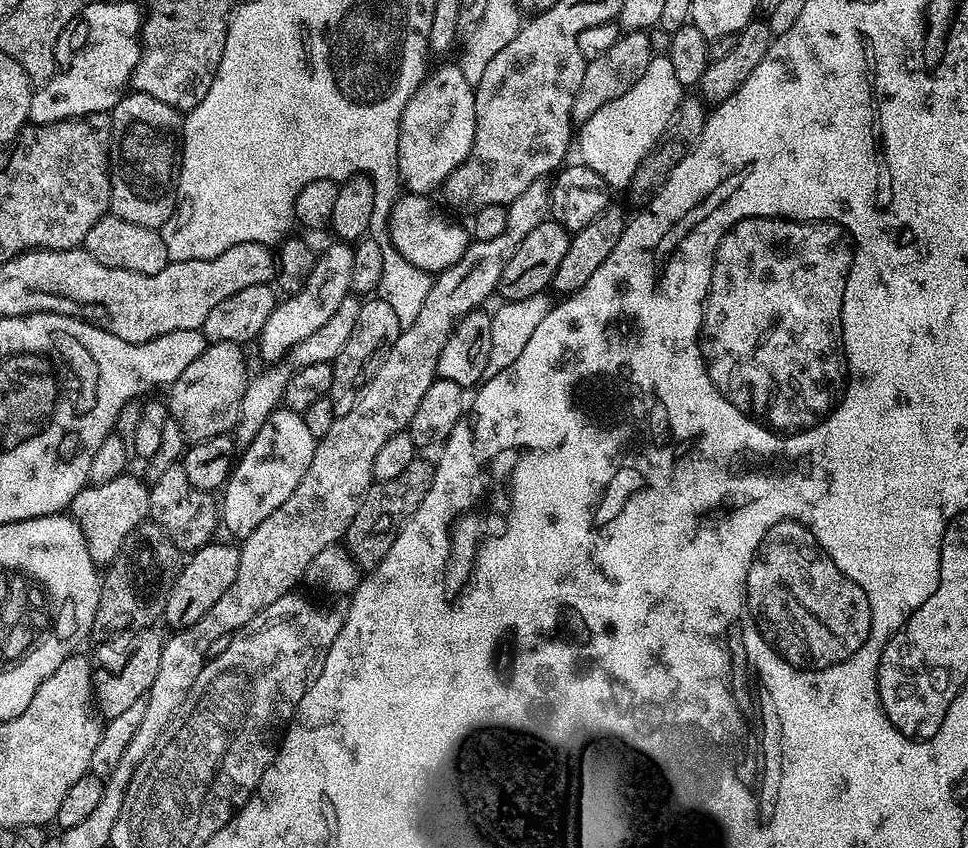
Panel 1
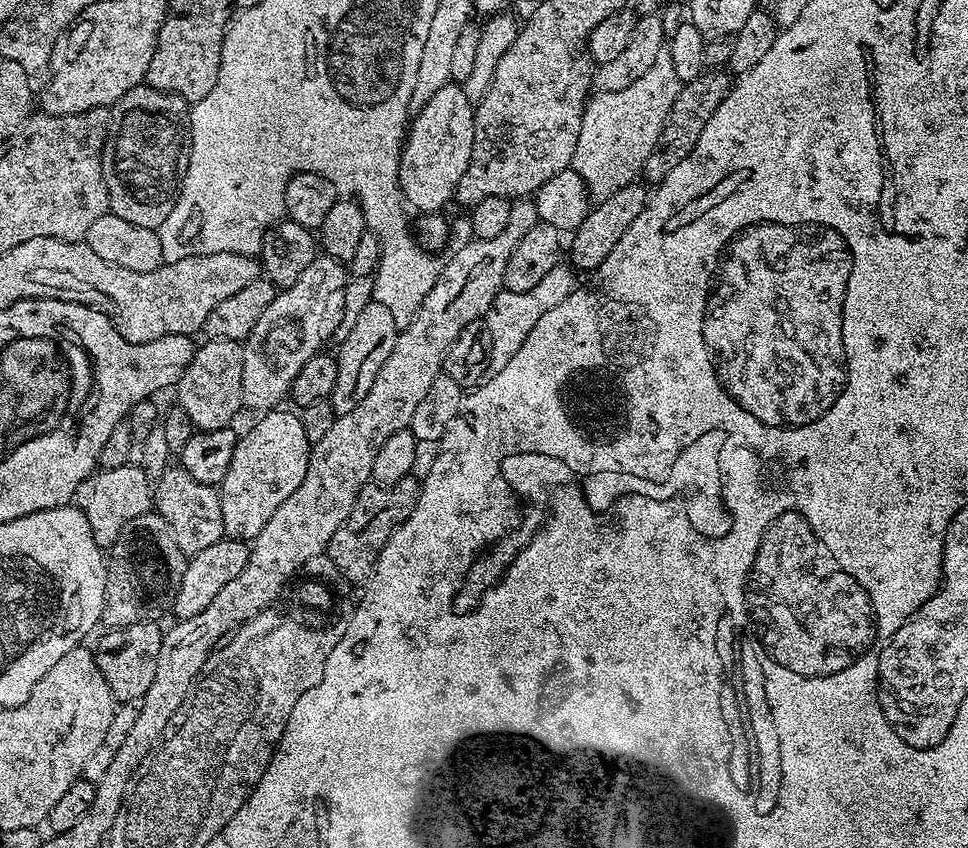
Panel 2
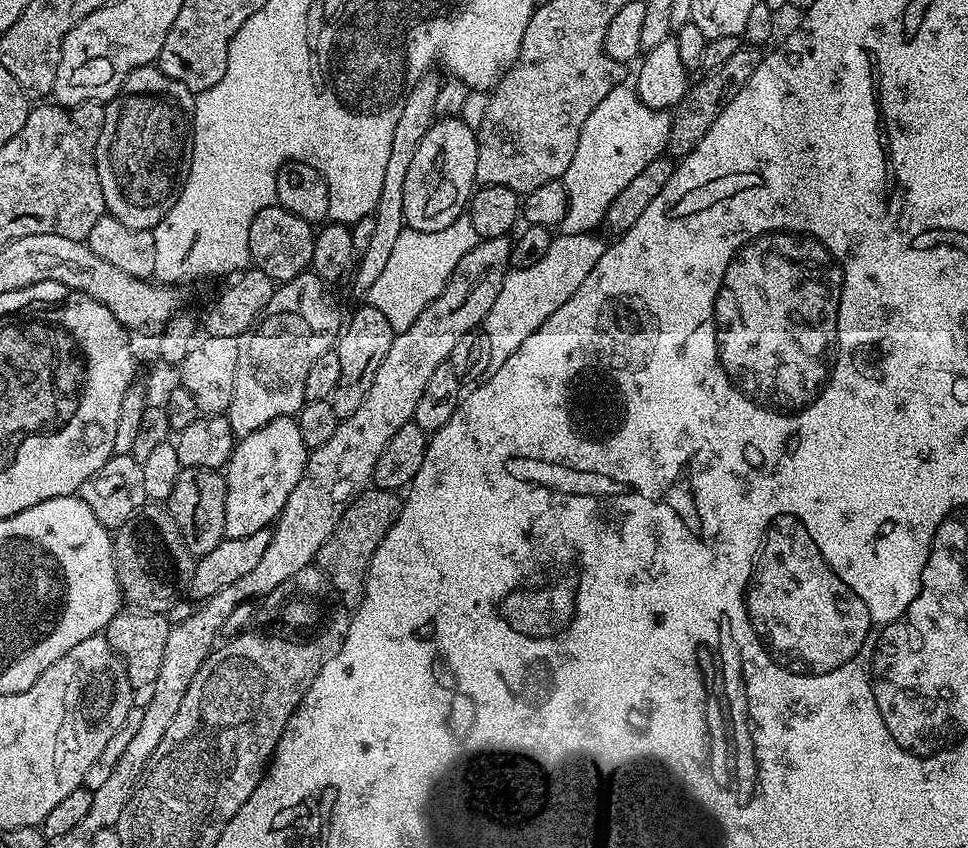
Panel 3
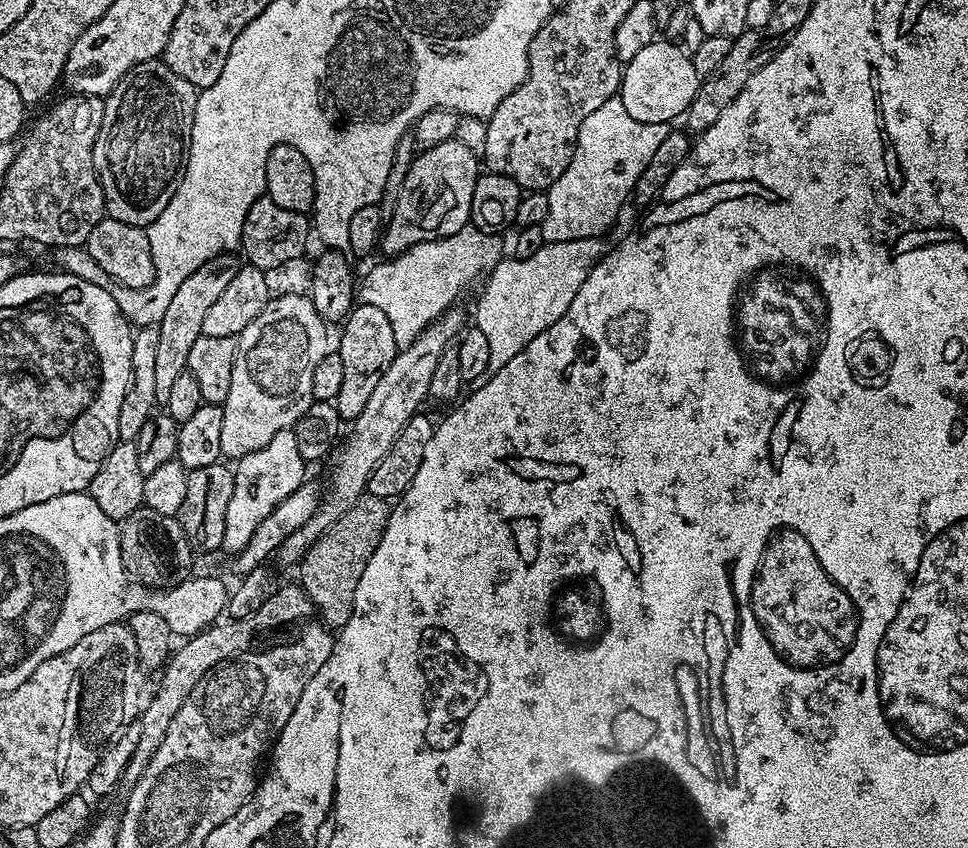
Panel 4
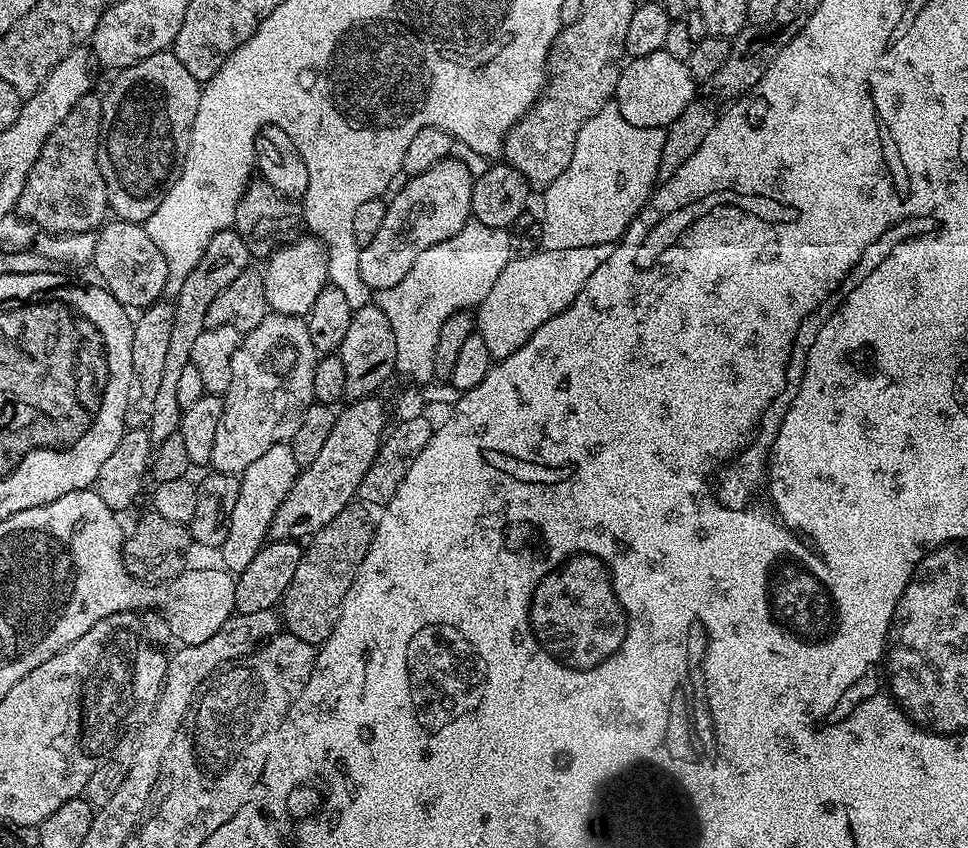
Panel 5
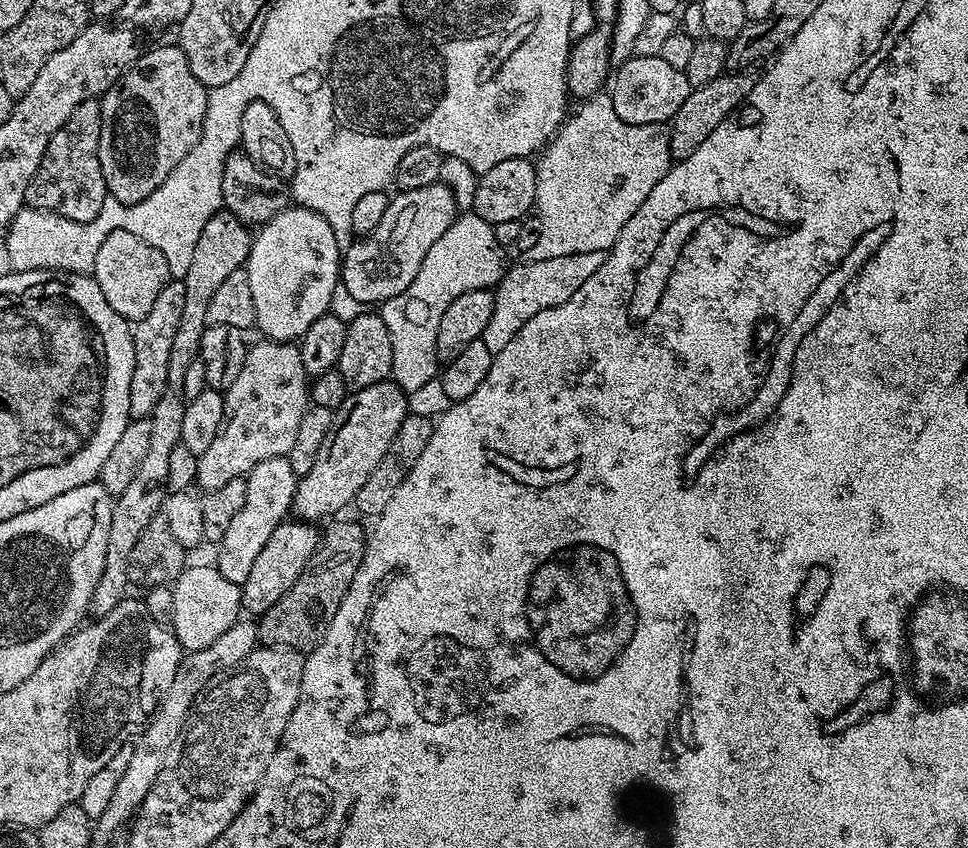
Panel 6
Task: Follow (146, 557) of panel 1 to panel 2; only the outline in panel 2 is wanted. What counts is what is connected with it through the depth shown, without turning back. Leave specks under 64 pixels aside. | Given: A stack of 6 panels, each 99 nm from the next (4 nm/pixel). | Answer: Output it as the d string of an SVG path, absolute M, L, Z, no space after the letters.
M149 510L134 522L130 522L122 530L122 534L111 546L106 556L108 573L106 574L106 598L104 599L104 609L100 615L100 624L105 629L125 628L145 622L155 621L156 616L163 612L167 613L172 607L174 598L178 594L178 586L182 586L182 574L186 574L186 566L189 557L174 542L174 534L170 526L166 523L166 518L162 518L155 510Z

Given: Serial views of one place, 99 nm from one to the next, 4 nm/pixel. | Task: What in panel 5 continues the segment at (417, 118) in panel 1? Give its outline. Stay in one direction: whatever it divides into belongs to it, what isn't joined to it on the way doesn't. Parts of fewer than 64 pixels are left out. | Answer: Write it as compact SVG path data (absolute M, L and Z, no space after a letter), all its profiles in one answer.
M449 158L430 166L417 176L409 176L396 192L396 197L388 200L386 218L378 234L369 244L360 249L358 280L368 288L379 290L393 288L410 274L414 258L422 250L430 250L438 242L446 242L472 216L472 182L474 177L460 160Z

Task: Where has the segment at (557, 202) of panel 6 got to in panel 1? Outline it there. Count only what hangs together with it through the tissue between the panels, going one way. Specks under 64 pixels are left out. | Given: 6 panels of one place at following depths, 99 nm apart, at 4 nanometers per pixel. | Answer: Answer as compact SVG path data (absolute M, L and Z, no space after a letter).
M649 70L626 90L614 102L606 102L602 110L597 110L586 123L578 128L579 159L594 174L598 174L608 184L609 189L627 189L634 178L634 170L640 168L642 158L650 154L652 149L664 139L670 118L674 118L674 110L685 99L685 85L678 82L678 77L670 70L655 72Z

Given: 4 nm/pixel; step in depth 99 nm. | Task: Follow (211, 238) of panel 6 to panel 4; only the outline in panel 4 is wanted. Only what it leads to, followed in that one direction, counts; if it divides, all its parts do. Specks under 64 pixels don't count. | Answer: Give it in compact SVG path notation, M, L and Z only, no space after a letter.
M225 254L210 258L206 266L198 266L178 290L174 290L174 296L166 300L163 305L164 313L158 321L158 351L156 353L154 365L154 390L157 401L163 402L170 395L170 389L178 374L182 374L188 367L190 350L194 347L194 342L202 336L202 321L206 319L206 313L210 311L210 305L222 295L222 290L234 279L234 274L242 266L239 255Z

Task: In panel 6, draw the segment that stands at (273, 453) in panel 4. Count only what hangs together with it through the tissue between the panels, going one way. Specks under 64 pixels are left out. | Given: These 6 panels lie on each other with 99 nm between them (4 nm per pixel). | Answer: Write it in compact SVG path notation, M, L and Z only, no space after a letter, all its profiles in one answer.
M287 456L266 458L266 462L258 462L258 466L248 472L246 502L242 502L242 510L234 514L226 534L218 542L220 557L214 560L214 567L220 571L222 578L239 585L246 582L250 569L254 567L254 558L258 558L262 546L266 546L270 534L274 534L274 530L289 519L297 479Z

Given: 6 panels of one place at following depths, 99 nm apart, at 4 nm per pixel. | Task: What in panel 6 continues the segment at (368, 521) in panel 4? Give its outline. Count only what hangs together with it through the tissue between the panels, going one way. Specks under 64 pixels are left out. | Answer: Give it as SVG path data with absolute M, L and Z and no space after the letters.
M344 518L333 519L327 525L329 528L323 529L320 545L314 550L306 570L302 570L302 574L298 574L298 582L294 582L294 586L290 586L290 590L286 590L286 594L282 594L282 598L278 598L278 602L274 602L274 606L270 606L270 610L266 610L264 615L259 617L258 640L261 645L311 650L326 634L334 614L338 614L338 606L342 602L354 574L358 574L358 566L364 557L366 543L366 528L363 528L360 524L355 524L352 520L340 519Z

